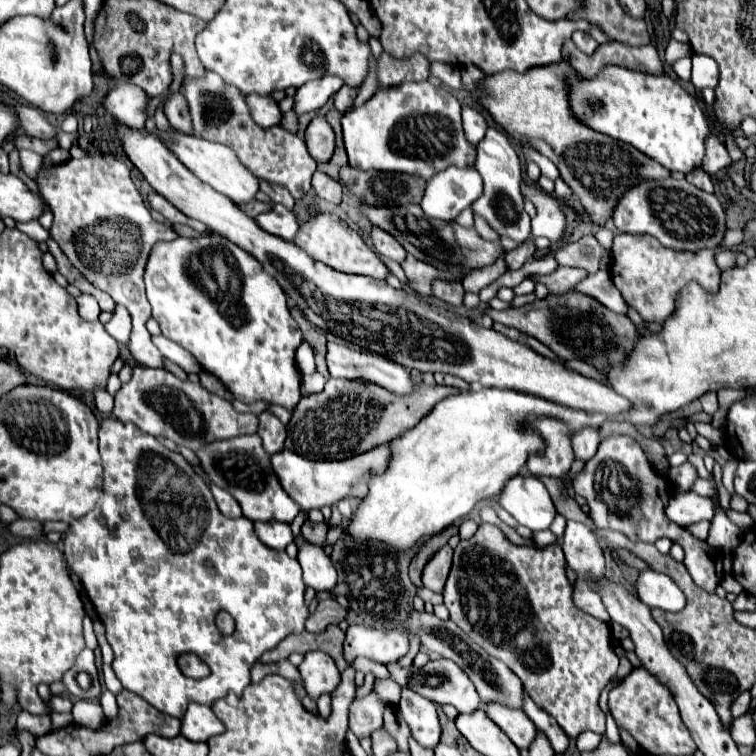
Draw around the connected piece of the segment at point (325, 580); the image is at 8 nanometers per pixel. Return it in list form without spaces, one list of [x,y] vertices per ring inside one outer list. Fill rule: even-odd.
[[[303,543],[299,547],[297,559],[303,567],[303,581],[307,587],[313,587],[319,593],[319,591],[331,591],[337,585],[337,571],[321,547]]]

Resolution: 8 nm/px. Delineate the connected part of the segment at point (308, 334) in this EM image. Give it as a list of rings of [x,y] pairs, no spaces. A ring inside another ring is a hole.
[[[297,307],[291,309],[291,315],[293,319],[299,323],[301,331],[303,331],[303,339],[313,347],[313,355],[315,355],[315,363],[317,363],[317,371],[323,373],[323,377],[329,377],[327,373],[327,367],[325,367],[325,337],[301,315],[301,311]]]

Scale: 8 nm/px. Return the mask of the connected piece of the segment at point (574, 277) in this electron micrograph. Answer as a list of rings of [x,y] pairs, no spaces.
[[[559,267],[551,275],[529,275],[535,283],[543,283],[549,289],[549,295],[561,295],[567,293],[575,283],[587,277],[583,269],[571,269],[571,267]]]

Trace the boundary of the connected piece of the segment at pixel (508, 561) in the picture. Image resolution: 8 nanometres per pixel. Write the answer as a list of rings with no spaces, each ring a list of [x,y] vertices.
[[[483,523],[469,541],[459,541],[453,567],[443,589],[443,603],[455,621],[481,649],[503,661],[523,683],[531,699],[557,719],[569,737],[583,731],[605,733],[605,713],[599,707],[603,687],[617,675],[619,657],[611,645],[607,623],[587,615],[573,603],[573,589],[565,575],[565,557],[559,545],[543,549],[513,545],[499,527]]]

